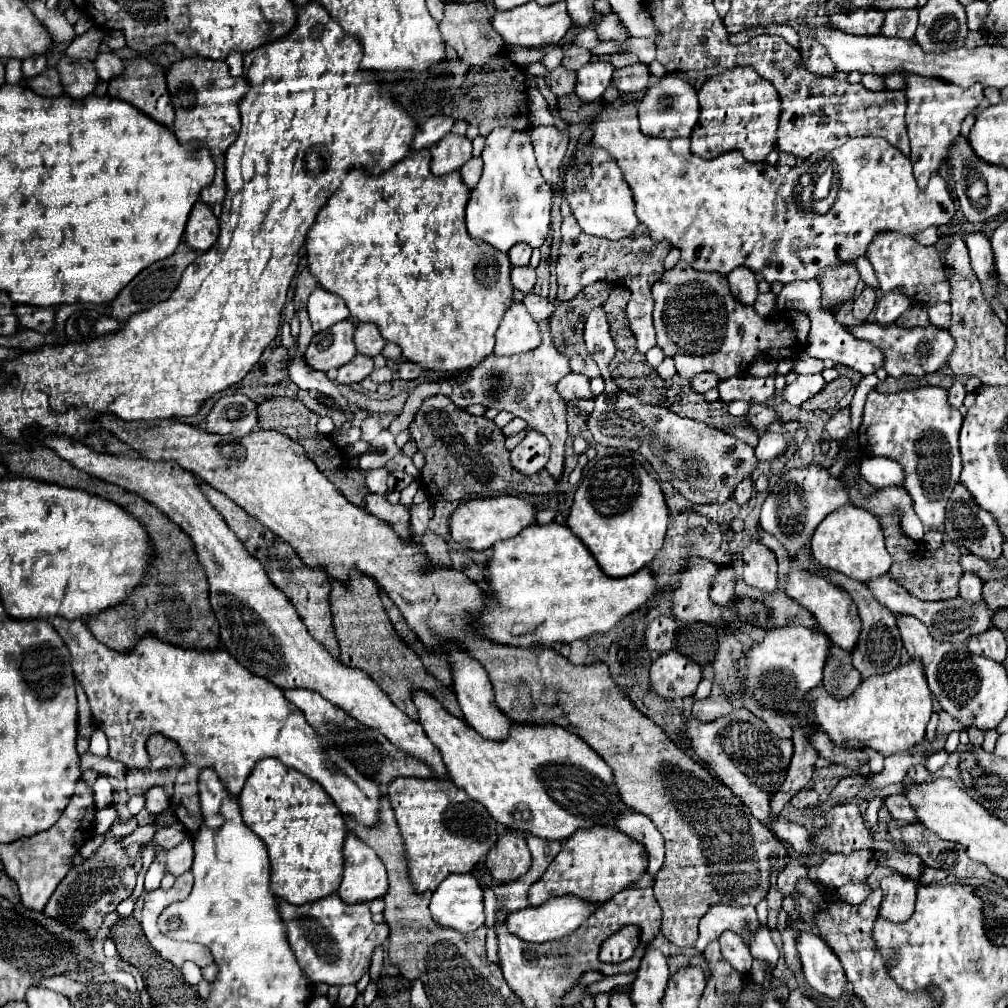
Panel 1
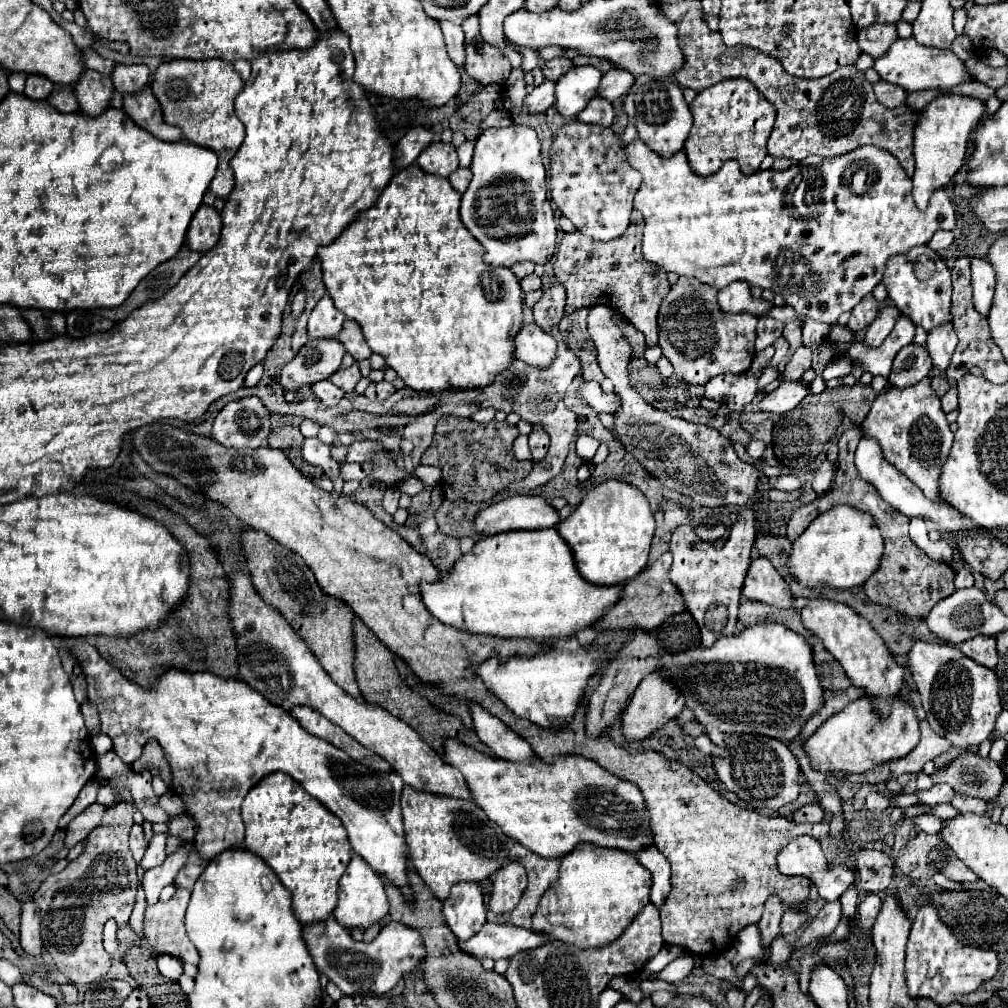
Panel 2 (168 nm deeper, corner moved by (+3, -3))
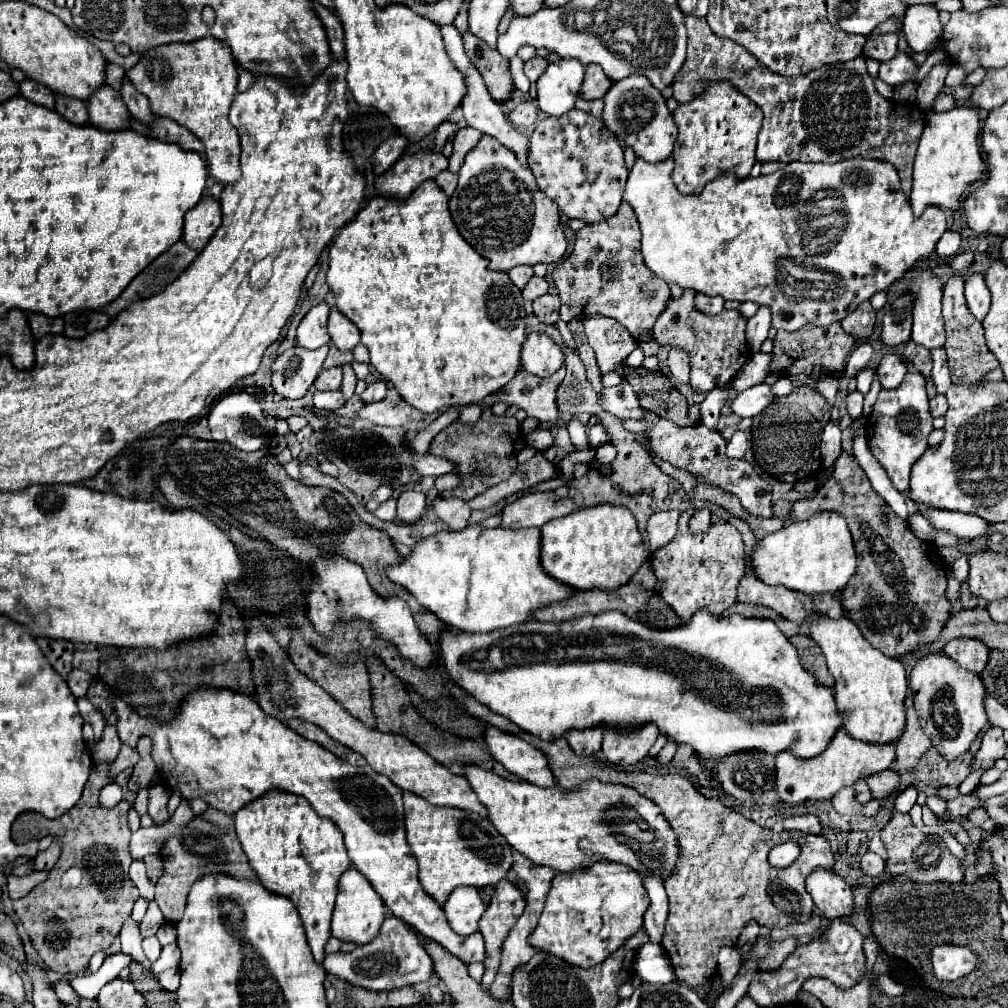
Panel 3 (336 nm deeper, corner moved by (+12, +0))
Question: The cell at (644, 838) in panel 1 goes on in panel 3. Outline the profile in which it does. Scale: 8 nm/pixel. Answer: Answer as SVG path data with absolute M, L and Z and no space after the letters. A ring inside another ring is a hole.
M644 876L644 886L650 896L650 906L644 914L644 930L650 936L650 942L660 944L668 918L668 896L662 880L656 876Z

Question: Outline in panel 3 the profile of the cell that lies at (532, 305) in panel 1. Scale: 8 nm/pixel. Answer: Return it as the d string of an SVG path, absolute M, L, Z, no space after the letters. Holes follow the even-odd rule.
M544 294L534 300L534 314L544 324L558 322L558 308L560 308L560 298L556 294Z

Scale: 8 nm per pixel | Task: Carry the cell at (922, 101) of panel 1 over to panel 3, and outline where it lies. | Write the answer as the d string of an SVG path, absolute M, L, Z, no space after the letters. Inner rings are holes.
M960 106L942 114L928 114L914 162L914 180L910 194L910 206L914 210L914 216L922 216L924 208L928 206L958 210L966 188L982 180L986 168L978 150L978 132L980 122L974 108Z

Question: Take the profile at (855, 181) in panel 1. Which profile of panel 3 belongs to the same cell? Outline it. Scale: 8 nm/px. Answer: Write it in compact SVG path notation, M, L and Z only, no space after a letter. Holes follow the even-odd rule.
M668 158L664 162L658 164L650 164L644 160L636 160L634 168L630 170L628 176L628 184L624 190L624 200L628 204L632 204L640 228L642 228L642 256L646 266L660 276L664 282L672 282L678 284L684 290L694 290L694 292L702 292L708 296L722 296L724 300L738 300L738 302L756 302L758 306L768 306L772 312L772 326L784 328L788 332L794 332L806 324L814 324L814 326L830 326L832 322L842 322L850 312L854 312L862 302L870 300L876 292L886 292L894 282L898 282L910 268L914 268L920 260L926 260L938 240L942 238L942 234L946 232L946 216L944 212L937 206L928 206L920 218L914 217L912 208L908 204L908 200L904 198L904 192L900 188L900 178L898 172L894 172L892 164L880 162L880 160L844 160L838 164L804 164L804 162L794 162L784 170L778 170L774 174L768 176L758 176L758 178L746 178L746 180L738 180L734 174L726 174L726 176L718 176L716 180L712 180L704 192L700 196L682 196L676 186L672 184L670 178L670 170L674 168L674 160ZM780 260L792 260L798 266L802 266L804 270L822 270L822 272L832 272L838 278L850 278L848 280L848 288L840 288L840 284L834 286L834 280L828 280L826 284L820 286L802 286L802 284L780 284L780 276L782 276L782 266Z

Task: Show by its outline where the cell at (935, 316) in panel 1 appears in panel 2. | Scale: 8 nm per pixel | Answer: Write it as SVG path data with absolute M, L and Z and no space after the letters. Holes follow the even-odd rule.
M951 323L937 325L927 335L929 355L933 359L933 365L939 369L947 369L951 355L955 351L955 345L957 345L957 335L955 335L955 329Z

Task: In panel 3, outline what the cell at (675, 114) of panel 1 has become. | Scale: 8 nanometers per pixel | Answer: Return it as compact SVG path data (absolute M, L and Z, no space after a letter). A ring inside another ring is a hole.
M628 76L626 80L612 82L604 96L602 122L612 136L634 150L636 158L646 162L662 162L670 158L674 150L676 124L672 120L672 112L668 110L664 96L642 76Z

